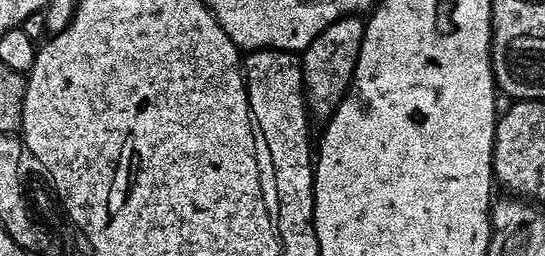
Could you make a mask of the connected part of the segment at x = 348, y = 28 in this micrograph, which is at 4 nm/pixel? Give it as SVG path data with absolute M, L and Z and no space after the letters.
M361 16L341 17L328 23L328 27L324 27L324 31L320 31L320 35L316 35L316 39L312 39L312 43L308 43L308 47L301 50L302 82L306 88L306 103L309 112L315 118L316 116L322 117L321 119L329 118L342 96L348 91L356 71L356 59L360 55L360 43L365 30Z

